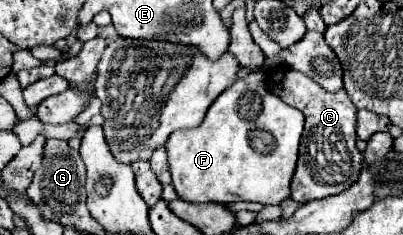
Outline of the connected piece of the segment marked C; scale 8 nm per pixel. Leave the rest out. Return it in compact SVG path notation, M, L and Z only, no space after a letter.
M276 68L268 72L266 82L272 94L276 94L288 106L298 108L306 118L304 134L300 140L298 164L290 184L292 200L306 204L310 200L340 194L348 186L352 186L352 182L356 182L362 170L362 154L356 148L356 110L358 108L352 104L346 90L340 90L334 94L324 92L312 78L292 68Z

